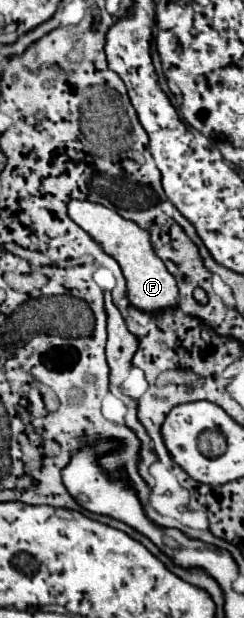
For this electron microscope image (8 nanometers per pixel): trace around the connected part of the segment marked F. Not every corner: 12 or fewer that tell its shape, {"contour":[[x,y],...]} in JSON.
{"contour":[[70,201],[68,215],[120,263],[146,313],[176,305],[176,279],[150,233],[114,209]]}

